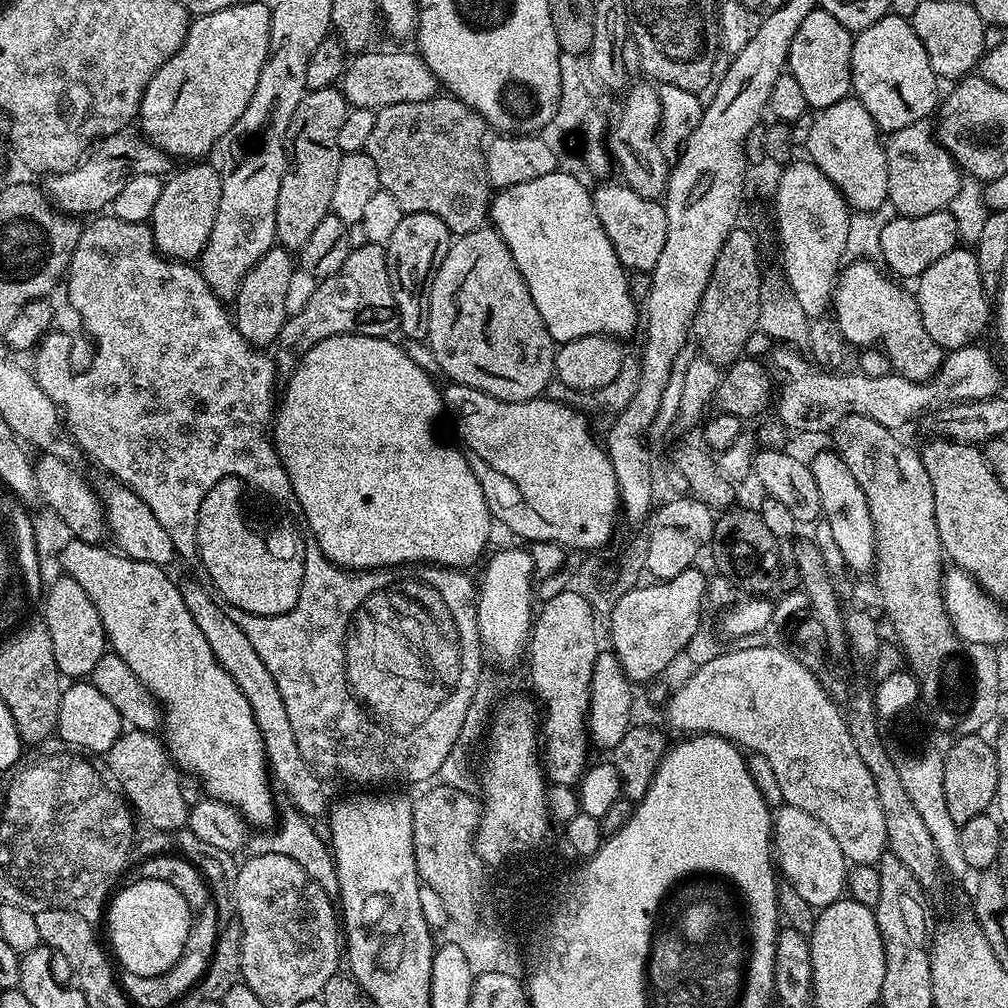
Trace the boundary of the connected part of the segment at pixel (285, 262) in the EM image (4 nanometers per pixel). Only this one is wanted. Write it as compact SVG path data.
M273 246L262 258L258 258L257 264L242 278L234 299L236 329L261 350L275 345L282 326L289 318L290 314L286 310L286 290L290 287L293 271L293 253L284 247Z

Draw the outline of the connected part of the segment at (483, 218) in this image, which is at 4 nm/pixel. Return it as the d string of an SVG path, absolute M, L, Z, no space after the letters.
M437 94L426 102L398 102L386 104L379 109L366 151L370 158L374 158L381 189L396 199L405 214L434 214L453 237L457 237L485 227L490 216L494 189L486 170L484 132L486 133L485 122L473 108L451 94Z

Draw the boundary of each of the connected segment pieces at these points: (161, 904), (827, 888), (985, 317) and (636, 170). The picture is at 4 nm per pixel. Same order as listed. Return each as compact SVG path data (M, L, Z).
M133 879L131 883L124 889L121 887L111 897L106 908L108 936L112 939L110 948L115 959L120 959L124 972L157 976L170 970L170 966L174 966L174 962L183 957L194 912L189 908L186 898L182 898L182 894L174 890L172 884L138 879Z
M789 804L780 806L773 817L773 849L785 881L794 886L814 910L832 905L843 897L842 890L845 891L848 880L848 861L837 839L812 814Z
M957 246L950 254L938 258L938 262L923 272L915 284L916 310L922 314L922 326L940 348L969 347L987 324L989 327L990 296L982 286L982 274L978 274L975 251Z
M650 82L633 83L624 94L622 110L616 128L608 136L609 153L618 168L622 170L623 183L642 198L661 199L668 186L670 166L662 154L659 133L661 122L661 102L657 87Z

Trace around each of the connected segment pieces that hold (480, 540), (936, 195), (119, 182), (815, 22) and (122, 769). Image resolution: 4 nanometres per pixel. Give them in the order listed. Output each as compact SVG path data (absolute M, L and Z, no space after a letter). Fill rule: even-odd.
M349 334L346 336L335 336L334 338L326 338L322 342L318 342L318 346L314 346L314 350L310 350L304 354L301 358L300 364L294 370L294 374L287 377L286 383L288 384L282 388L282 399L278 404L278 411L274 416L274 443L276 445L276 453L280 459L280 464L286 470L286 474L290 478L290 486L294 490L296 495L295 503L300 504L300 512L308 519L308 528L310 531L311 539L318 542L318 546L322 550L322 554L332 564L337 564L339 568L346 568L349 570L371 570L374 568L398 568L401 566L439 566L442 568L459 568L461 570L471 569L471 564L479 558L480 555L485 555L484 547L488 544L488 539L492 536L492 524L494 525L494 517L492 510L489 508L486 502L486 494L482 490L482 486L478 482L478 478L474 474L472 467L468 465L468 457L464 455L463 451L459 447L451 448L448 444L443 444L442 441L436 437L436 419L439 418L440 412L445 411L444 397L441 389L436 389L434 381L428 377L428 372L411 356L408 352L403 352L398 345L395 344L395 339L385 338L382 336L357 336L355 334Z
M919 120L902 130L891 133L884 144L888 167L887 203L896 207L901 216L921 216L943 212L959 190L962 173L948 153L937 141L933 125Z
M127 127L121 132L105 136L69 172L55 173L49 179L52 181L46 184L46 195L65 214L80 214L76 212L100 214L111 205L118 190L122 190L124 183L130 178L138 174L154 174L163 177L173 171L174 165L172 164L174 164L173 157L167 152L161 148L155 148L147 136Z
M817 7L798 26L798 34L794 34L794 42L790 42L787 71L798 78L798 86L802 86L802 94L806 94L809 109L819 110L826 106L834 106L834 102L849 99L852 92L852 41L853 33L848 31L834 14Z
M125 731L116 739L114 746L110 746L106 760L115 787L141 821L148 820L149 826L160 832L172 832L175 828L183 829L187 825L190 800L184 797L184 788L180 785L182 773L159 735Z

